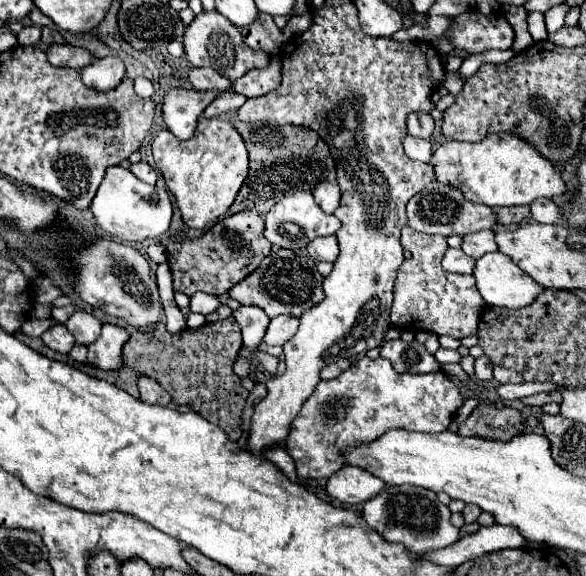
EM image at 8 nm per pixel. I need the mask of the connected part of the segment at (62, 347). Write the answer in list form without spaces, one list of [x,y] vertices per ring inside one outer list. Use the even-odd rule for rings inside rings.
[[[60,323],[52,325],[52,327],[42,335],[42,341],[44,341],[50,349],[54,349],[54,351],[58,351],[58,353],[68,353],[68,351],[72,349],[72,345],[74,345],[72,333],[68,333],[68,329],[66,329],[64,325],[60,325]]]

